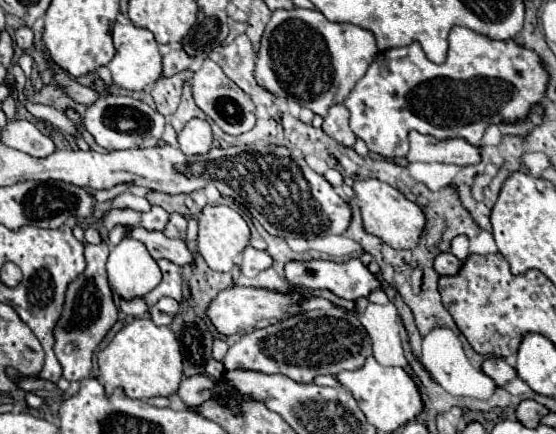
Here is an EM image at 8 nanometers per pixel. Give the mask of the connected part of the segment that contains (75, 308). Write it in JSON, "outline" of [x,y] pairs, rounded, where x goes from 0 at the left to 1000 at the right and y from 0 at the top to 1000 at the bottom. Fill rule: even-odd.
{"outline":[[[194,560],[180,565],[155,565],[155,620],[144,638],[137,638],[122,666],[119,666],[119,694],[108,726],[108,740],[101,740],[97,753],[97,813],[115,850],[112,869],[122,878],[147,878],[151,869],[162,869],[165,859],[165,818],[176,790],[187,781],[187,772],[198,763],[198,753],[212,735],[212,712],[205,703],[201,666],[191,643],[191,597],[194,597]],[[119,795],[133,795],[133,809],[119,818]]]}

